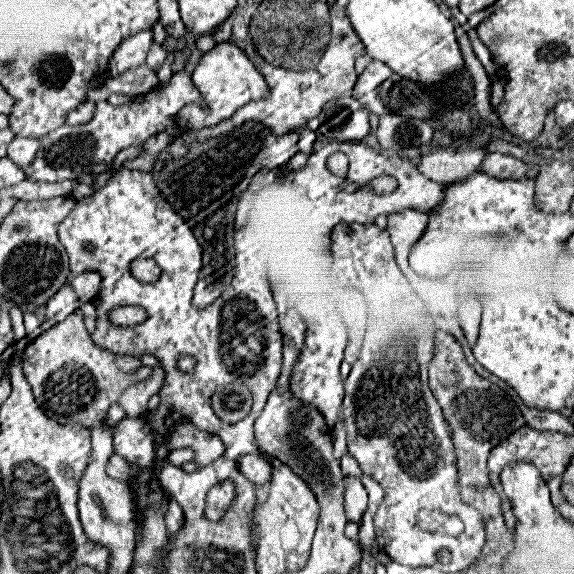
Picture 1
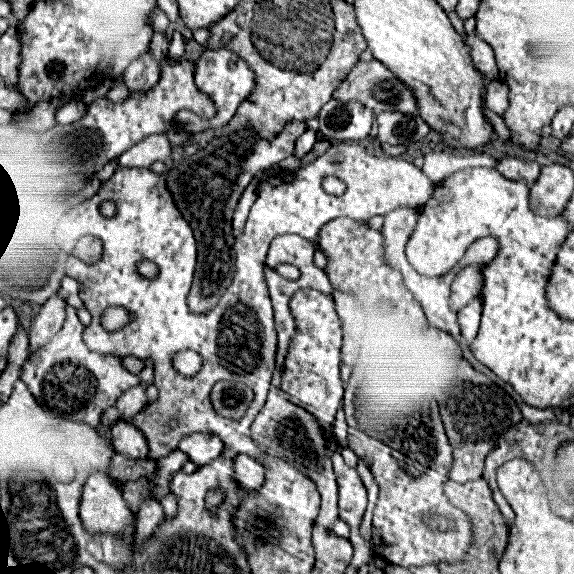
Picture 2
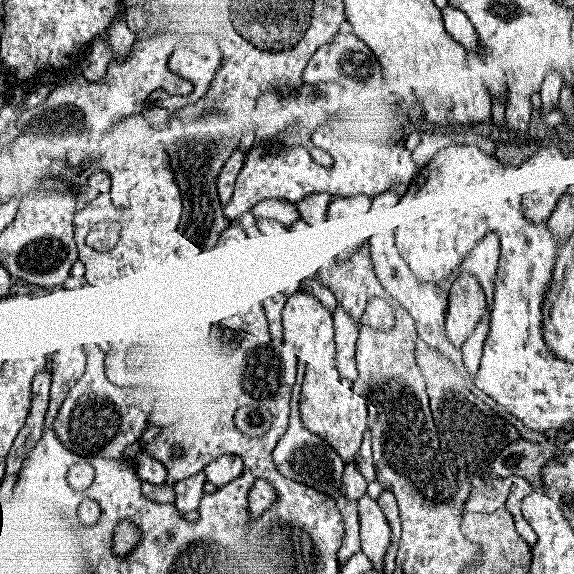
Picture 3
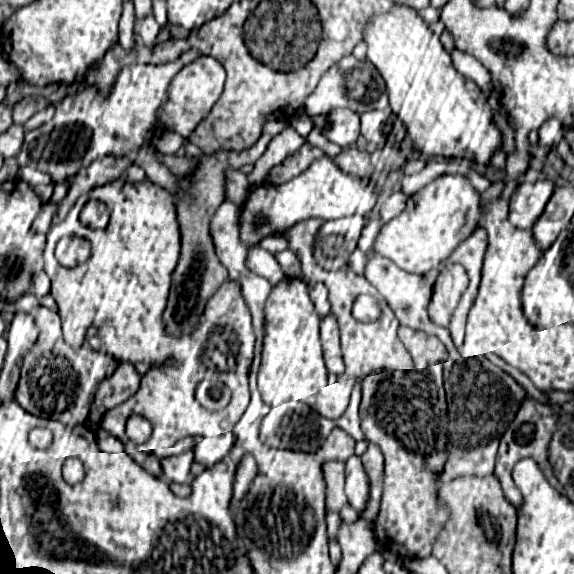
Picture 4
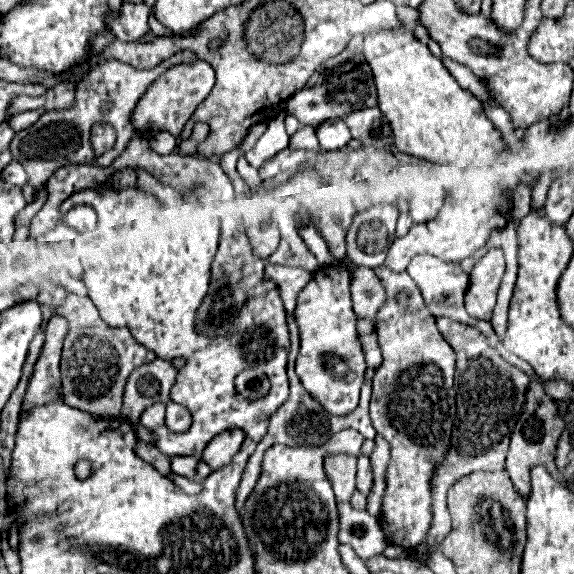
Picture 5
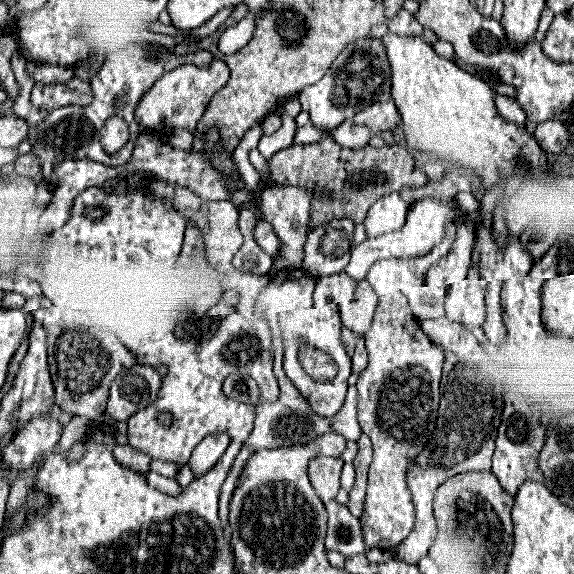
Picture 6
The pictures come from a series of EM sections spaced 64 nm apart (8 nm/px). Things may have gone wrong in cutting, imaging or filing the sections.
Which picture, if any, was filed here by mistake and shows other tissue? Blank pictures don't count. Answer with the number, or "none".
none

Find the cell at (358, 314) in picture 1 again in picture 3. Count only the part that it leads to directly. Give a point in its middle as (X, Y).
(345, 331)

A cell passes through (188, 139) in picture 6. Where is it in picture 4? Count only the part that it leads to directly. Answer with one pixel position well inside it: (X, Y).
(170, 143)

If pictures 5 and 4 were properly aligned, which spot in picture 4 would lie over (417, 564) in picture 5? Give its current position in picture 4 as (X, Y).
(406, 565)

